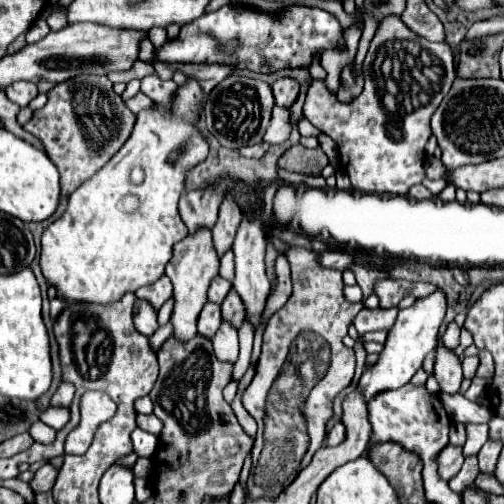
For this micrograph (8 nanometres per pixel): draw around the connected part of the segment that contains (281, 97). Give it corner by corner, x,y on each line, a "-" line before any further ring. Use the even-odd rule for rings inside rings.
279,78
273,84
273,96
275,96
275,106
291,108
299,96
299,84
291,78

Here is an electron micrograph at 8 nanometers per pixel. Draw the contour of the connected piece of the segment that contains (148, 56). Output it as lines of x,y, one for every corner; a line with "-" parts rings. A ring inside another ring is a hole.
145,36
145,38
141,40
139,59
151,62
154,61
155,55
156,55
155,47
149,40
148,36

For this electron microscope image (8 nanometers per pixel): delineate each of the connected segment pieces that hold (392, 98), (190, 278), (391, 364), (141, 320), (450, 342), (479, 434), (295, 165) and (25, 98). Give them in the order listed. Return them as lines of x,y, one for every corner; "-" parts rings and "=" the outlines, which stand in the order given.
391,14
381,20
381,26
371,42
371,48
367,52
367,58
363,62
363,74
365,74
365,88
363,92
349,104
343,104
333,96
323,82
313,80
305,106
303,116
317,126
321,132
333,138
339,150
341,168
351,178
351,184
355,190
361,192
377,192
377,194
407,194
411,186
421,184
425,180
425,144
431,138
429,118
449,92
453,80
455,80
455,68
453,68
453,54
447,42
429,42
415,32
411,32
399,16
=
199,230
197,234
181,240
175,246
173,258
169,260
165,274
169,276
169,280
173,284
173,300
175,300
175,306
171,312
173,336
181,342
189,342
189,340
193,340
193,336
197,336
197,318
199,318
199,312
203,310
203,306
207,304
209,284
211,284
213,276
219,274
219,256
213,248
211,232
=
435,290
427,298
419,298
411,308
399,310
397,320
395,320
393,328
389,330
385,348
379,354
379,360
363,372
363,376
357,384
357,392
363,396
365,402
369,402
373,396
377,396
381,392
397,390
413,378
413,374
421,368
423,358
437,346
437,332
443,322
445,310
447,310
447,300
445,300
445,294
439,290
=
137,300
135,312
133,312
133,320
135,320
135,328
143,336
151,336
159,328
157,312
153,310
153,306
147,300
=
453,321
447,326
446,331
441,338
441,342
447,348
451,348
451,346
455,348
455,346
459,346
460,344
460,334
461,328
=
465,424
467,430
467,442
463,446
465,456
477,454
481,446
489,440
489,424
=
301,144
291,146
281,158
279,158
279,168
299,172
299,174
313,174
319,176
321,170
327,166
327,156
321,148
309,150
=
21,80
21,82
9,84
9,88
5,88
5,94
7,94
7,98
9,98
11,102
19,104
21,108
25,108
39,92
37,92
37,84

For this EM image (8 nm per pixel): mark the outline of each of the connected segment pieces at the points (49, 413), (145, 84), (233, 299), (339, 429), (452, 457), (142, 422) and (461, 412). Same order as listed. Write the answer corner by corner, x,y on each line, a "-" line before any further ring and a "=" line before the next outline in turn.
47,408
41,412
39,420
45,422
47,426
59,430
61,426
65,426
69,422
69,408
=
157,74
141,80
141,92
147,94
155,104
159,104
167,110
171,108
171,102
173,102
173,96
177,94
177,90
179,90
179,86
173,80
165,82
=
231,290
229,296
225,298
225,302
221,304
221,316
223,316
223,320
229,322
235,330
241,328
243,318
245,318
245,308
243,308
243,302
241,302
241,298
237,296
235,290
=
339,422
339,424
335,424
335,428
327,434
327,444
329,446
337,446
337,444
341,444
345,440
345,426
=
447,446
439,456
437,456
437,464
439,464
439,476
443,480
451,480
459,470
461,470
461,448
459,446
=
139,414
137,416
137,426
143,428
143,430
147,430
147,432
151,432
151,434
159,434
161,428
163,428
163,422
155,414
149,414
149,416
=
441,392
441,400
455,422
489,422
493,416
489,408
467,400
462,394
449,395

